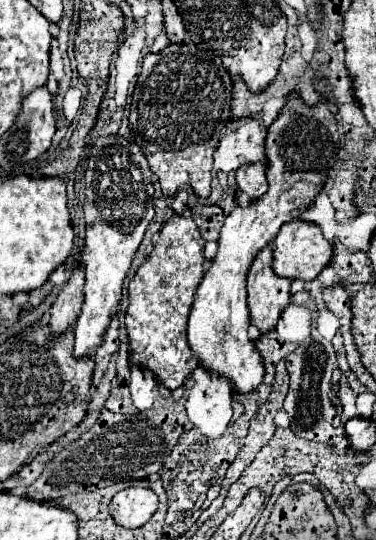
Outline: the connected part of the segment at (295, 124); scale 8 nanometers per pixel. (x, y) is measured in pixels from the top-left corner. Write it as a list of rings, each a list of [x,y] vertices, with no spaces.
[[[290,101],[288,107],[270,125],[266,137],[268,155],[268,191],[262,199],[256,199],[250,207],[236,207],[220,231],[218,255],[210,263],[198,291],[188,321],[188,341],[198,361],[208,371],[226,375],[240,393],[254,391],[264,377],[264,363],[254,343],[248,337],[248,305],[246,305],[246,275],[256,259],[258,251],[268,245],[280,231],[280,227],[296,219],[300,209],[314,203],[328,173],[338,161],[340,151],[338,121],[328,105],[320,101],[318,107],[306,107],[304,103]]]

